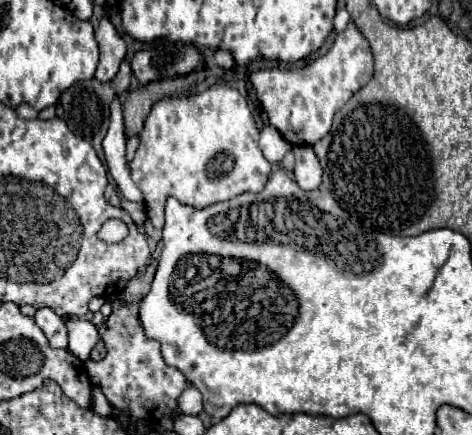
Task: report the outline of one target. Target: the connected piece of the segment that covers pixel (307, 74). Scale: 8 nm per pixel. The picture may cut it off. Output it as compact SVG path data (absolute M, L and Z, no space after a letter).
M350 22L348 28L336 36L332 48L314 62L296 70L278 66L264 68L254 72L250 80L262 108L268 114L270 124L280 130L284 140L292 146L312 146L330 132L334 114L350 100L350 96L368 84L368 80L372 78L372 68L374 58L370 52L370 44L362 36L358 26Z

